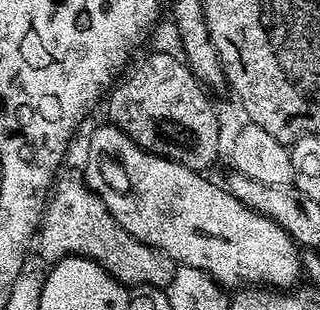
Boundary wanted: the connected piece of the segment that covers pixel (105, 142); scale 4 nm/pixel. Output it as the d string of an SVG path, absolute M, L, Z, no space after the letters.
M103 123L100 129L95 129L91 133L91 142L87 145L87 169L85 168L85 180L88 189L92 189L101 199L101 203L105 203L105 207L113 215L113 219L117 219L117 223L121 223L121 227L125 227L125 231L129 231L129 235L133 235L141 243L151 245L154 249L165 251L165 255L169 255L179 265L188 265L189 267L199 268L205 272L227 291L238 291L244 287L291 287L296 284L295 281L299 277L299 253L294 241L290 235L278 225L277 222L263 217L259 213L254 213L249 207L245 207L237 199L233 199L233 195L227 192L222 184L214 185L202 172L185 167L176 161L170 161L164 157L156 157L153 153L148 153L137 143L133 143L131 139L126 137L115 125Z

